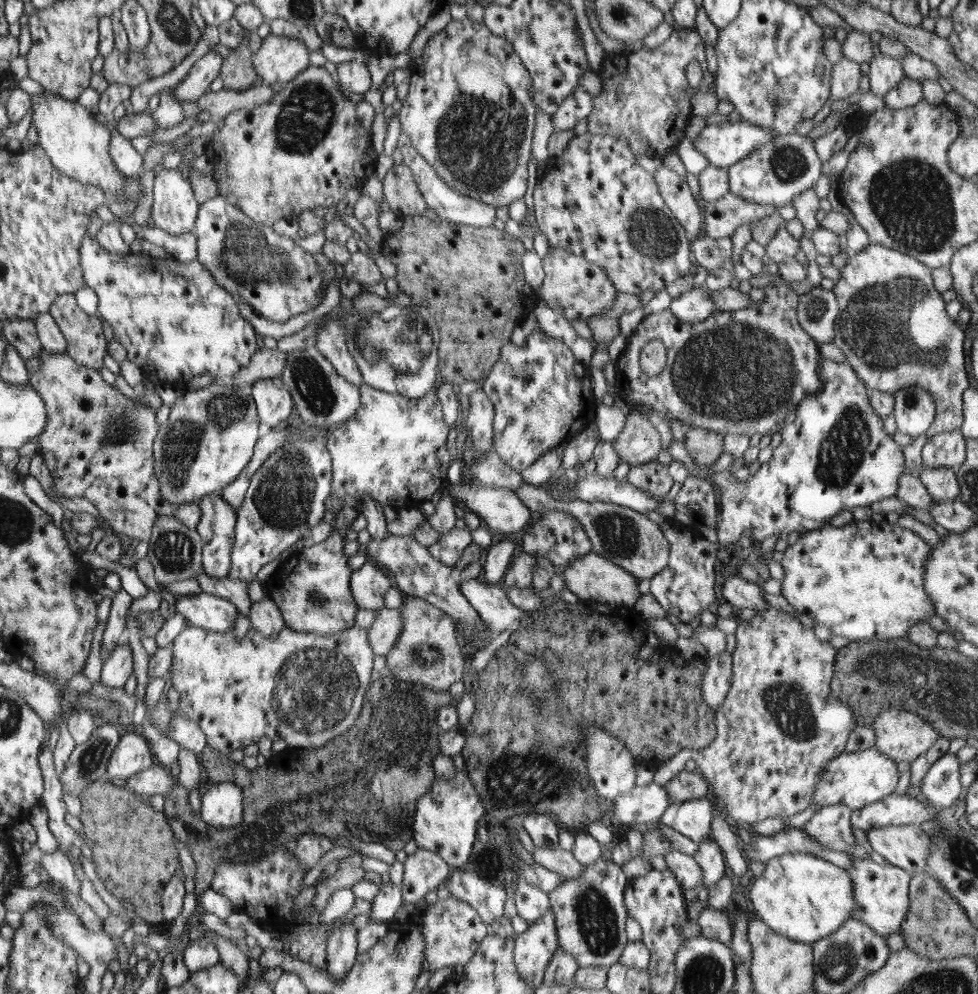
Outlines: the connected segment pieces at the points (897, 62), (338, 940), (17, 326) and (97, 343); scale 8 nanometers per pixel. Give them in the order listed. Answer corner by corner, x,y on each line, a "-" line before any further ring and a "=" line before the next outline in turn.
877,52
869,62
870,90
876,96
884,98
885,94
896,88
905,79
905,72
900,59
=
352,923
342,928
336,928
327,940
328,966
326,972
333,978
343,978
357,962
356,956
356,929
=
30,319
4,321
2,334
25,360
36,357
43,350
37,330
=
66,293
50,305
49,314
66,337
66,354
78,364
100,371
104,366
106,338
99,316
88,316
78,306
75,294

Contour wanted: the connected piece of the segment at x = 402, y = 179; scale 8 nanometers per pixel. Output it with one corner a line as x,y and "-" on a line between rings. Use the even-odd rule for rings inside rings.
394,164
387,172
383,182
384,199
388,201
390,210
410,217
429,213
409,166

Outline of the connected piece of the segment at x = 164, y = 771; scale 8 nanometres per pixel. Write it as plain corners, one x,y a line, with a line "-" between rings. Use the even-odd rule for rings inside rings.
159,763
149,766
148,769
134,774
128,779
127,788
134,790
134,794
143,795
168,795
177,782
172,777
170,770

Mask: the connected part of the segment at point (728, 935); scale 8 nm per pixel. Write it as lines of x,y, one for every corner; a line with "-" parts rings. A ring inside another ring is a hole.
708,906
699,913
698,924
702,928
700,936
718,940
722,944
729,944
732,941
733,920
728,914
728,909
716,910

